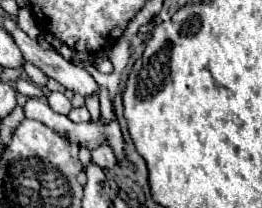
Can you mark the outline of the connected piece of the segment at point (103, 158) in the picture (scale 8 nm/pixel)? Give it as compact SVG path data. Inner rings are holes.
M98 145L94 151L92 151L92 163L100 165L102 169L114 169L116 167L116 155L114 151L110 149L110 145Z

